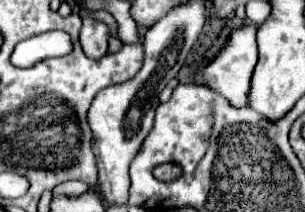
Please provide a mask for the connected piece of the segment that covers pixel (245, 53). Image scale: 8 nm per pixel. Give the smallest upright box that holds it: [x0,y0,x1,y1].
[202,22,258,108]

